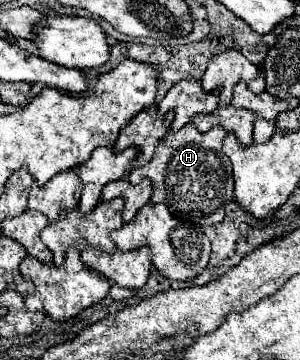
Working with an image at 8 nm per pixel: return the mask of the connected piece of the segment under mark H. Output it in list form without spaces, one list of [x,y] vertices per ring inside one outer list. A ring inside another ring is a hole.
[[[186,124],[176,134],[166,134],[152,158],[152,162],[130,172],[130,182],[138,184],[142,178],[152,180],[152,198],[150,202],[169,201],[168,207],[180,220],[196,224],[216,224],[224,220],[226,204],[234,200],[234,180],[232,180],[232,162],[222,154],[224,128],[212,128],[212,134],[202,134],[194,124]]]

